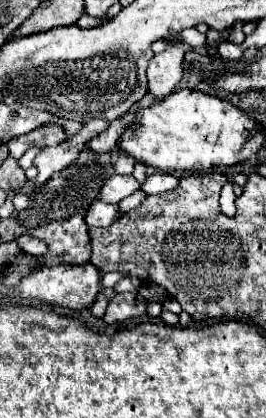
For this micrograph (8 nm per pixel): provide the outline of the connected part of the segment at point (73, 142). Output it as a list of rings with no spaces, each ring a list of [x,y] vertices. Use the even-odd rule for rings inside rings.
[[[106,119],[88,121],[88,123],[84,123],[80,133],[68,137],[62,145],[42,149],[40,155],[34,159],[34,167],[38,169],[38,177],[34,181],[38,185],[44,185],[54,173],[68,167],[94,137],[98,137],[104,129],[108,129],[108,125],[110,125],[110,121],[106,121]]]

